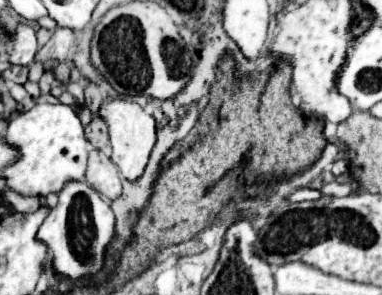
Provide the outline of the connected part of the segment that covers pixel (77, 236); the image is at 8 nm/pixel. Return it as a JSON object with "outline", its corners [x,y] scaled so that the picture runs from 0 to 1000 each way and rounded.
{"outline":[[[188,614],[152,654],[152,695],[131,708],[115,756],[105,763],[94,803],[120,824],[136,864],[136,912],[168,946],[215,946],[241,939],[272,905],[277,837],[304,803],[304,742],[283,681],[257,661],[220,614]]]}

